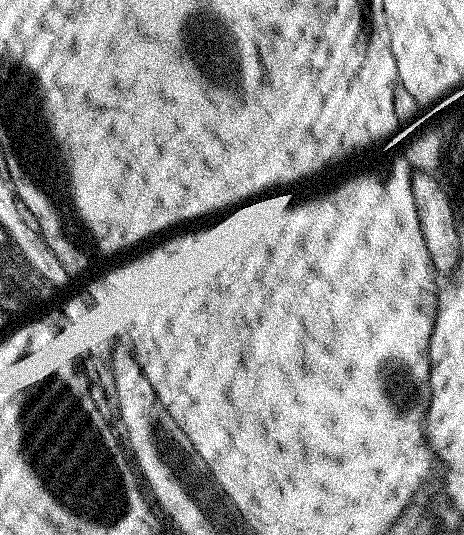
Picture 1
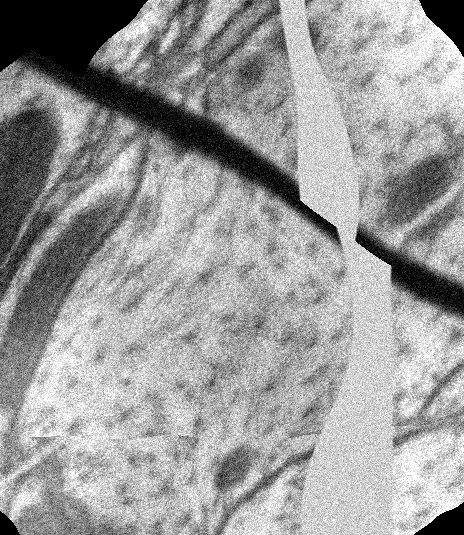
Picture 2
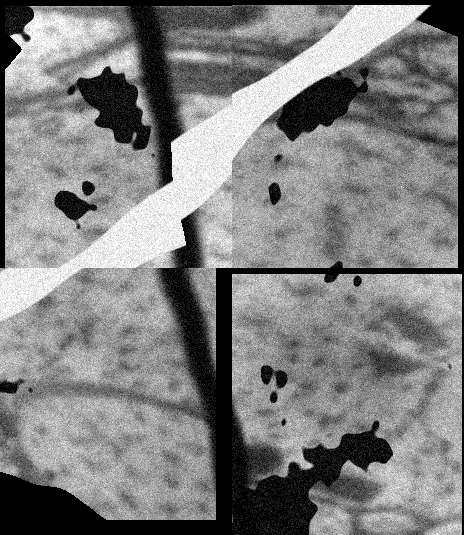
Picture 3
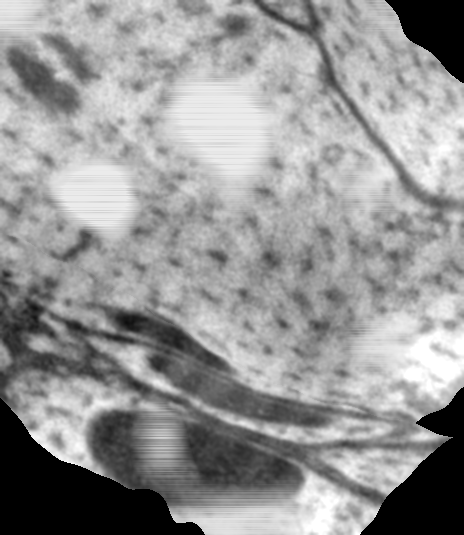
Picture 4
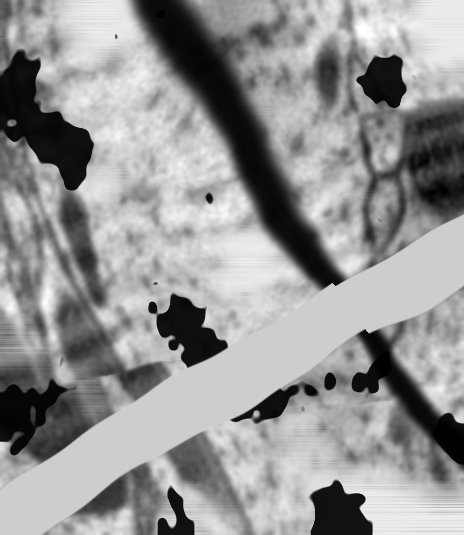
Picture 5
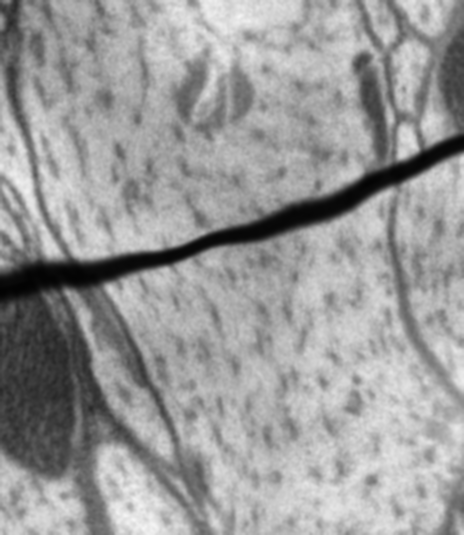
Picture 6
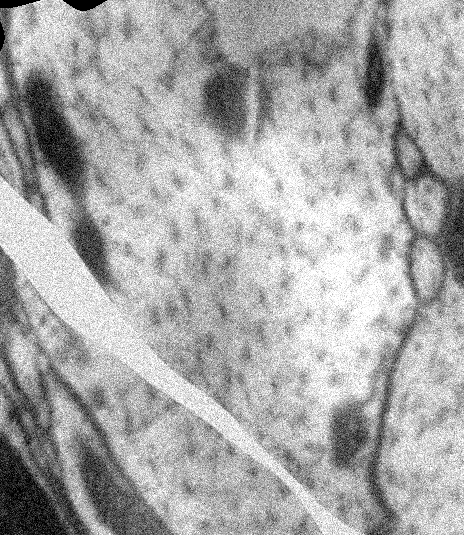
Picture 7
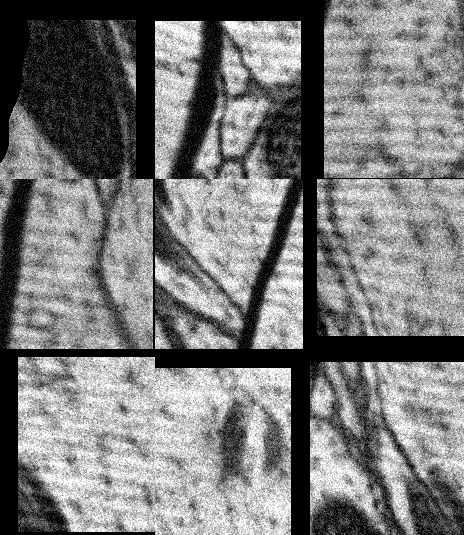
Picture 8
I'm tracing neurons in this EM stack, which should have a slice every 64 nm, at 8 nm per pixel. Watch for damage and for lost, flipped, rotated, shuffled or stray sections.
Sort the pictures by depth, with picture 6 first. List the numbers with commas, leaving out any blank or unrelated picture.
6, 3, 8, 4, 5, 2, 7, 1

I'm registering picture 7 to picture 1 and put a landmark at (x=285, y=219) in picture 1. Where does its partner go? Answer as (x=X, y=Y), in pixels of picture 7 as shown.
(x=273, y=294)

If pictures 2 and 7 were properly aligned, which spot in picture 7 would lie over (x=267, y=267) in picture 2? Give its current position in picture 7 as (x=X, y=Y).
(x=237, y=301)

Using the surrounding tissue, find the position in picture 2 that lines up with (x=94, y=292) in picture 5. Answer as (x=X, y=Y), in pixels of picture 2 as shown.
(x=148, y=200)

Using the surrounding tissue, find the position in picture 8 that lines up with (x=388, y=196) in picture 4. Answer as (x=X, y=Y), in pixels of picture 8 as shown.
(x=426, y=25)

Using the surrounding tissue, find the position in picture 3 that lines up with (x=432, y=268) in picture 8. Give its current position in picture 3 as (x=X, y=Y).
(x=443, y=214)

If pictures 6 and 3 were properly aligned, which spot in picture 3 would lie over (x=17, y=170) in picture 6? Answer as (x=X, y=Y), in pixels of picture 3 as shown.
(x=433, y=124)

